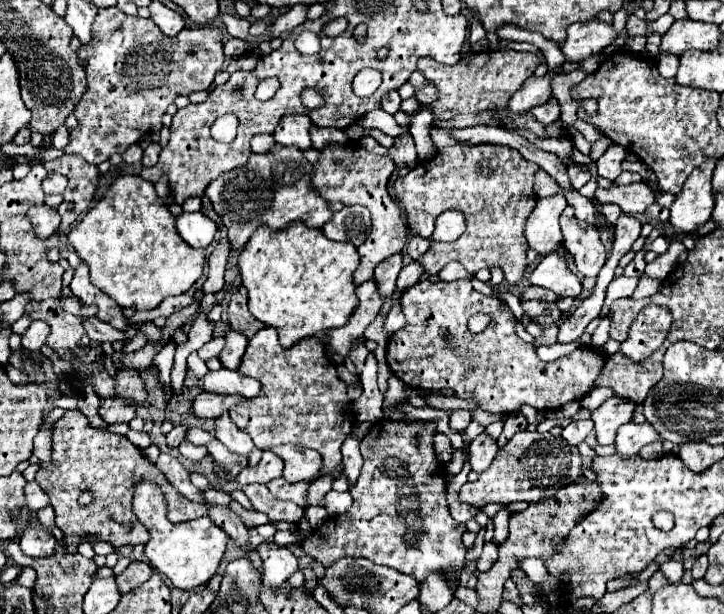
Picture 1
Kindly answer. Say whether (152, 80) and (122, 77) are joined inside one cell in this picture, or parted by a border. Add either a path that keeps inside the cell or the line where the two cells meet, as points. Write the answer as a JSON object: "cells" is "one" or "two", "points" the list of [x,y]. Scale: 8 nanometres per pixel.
{"cells":"one","points":[[137,78]]}

